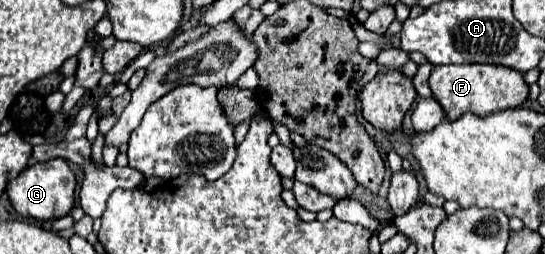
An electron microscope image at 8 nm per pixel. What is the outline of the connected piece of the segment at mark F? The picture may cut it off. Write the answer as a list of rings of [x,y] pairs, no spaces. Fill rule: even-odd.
[[[464,64],[464,66],[434,66],[430,74],[432,96],[440,102],[446,120],[458,120],[466,112],[486,116],[506,108],[518,108],[528,98],[528,84],[518,70],[494,64]]]

